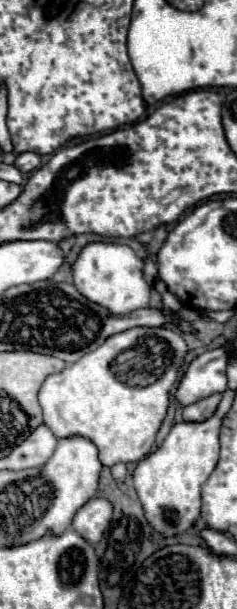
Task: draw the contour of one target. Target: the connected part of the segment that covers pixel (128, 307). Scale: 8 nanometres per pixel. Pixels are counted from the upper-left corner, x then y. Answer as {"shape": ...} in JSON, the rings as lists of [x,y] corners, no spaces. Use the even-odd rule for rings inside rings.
{"shape":[[[90,242],[86,244],[78,260],[72,266],[74,286],[90,302],[100,304],[110,314],[130,314],[140,308],[150,306],[150,284],[142,276],[144,260],[134,254],[130,246],[112,242]]]}

